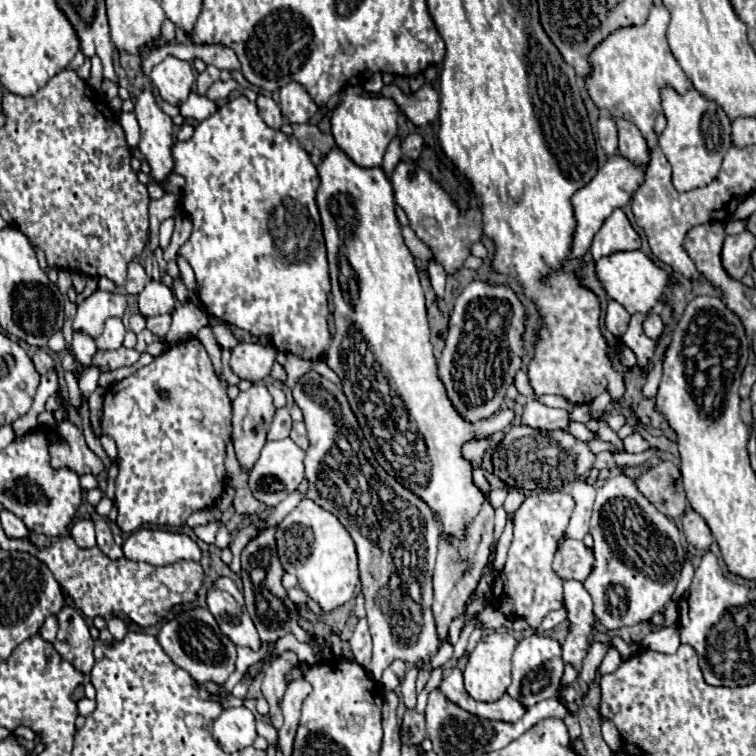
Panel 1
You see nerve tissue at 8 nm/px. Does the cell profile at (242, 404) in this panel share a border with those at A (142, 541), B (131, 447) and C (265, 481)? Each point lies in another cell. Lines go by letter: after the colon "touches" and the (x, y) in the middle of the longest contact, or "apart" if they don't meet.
A: apart
B: touches (231, 421)
C: touches (259, 455)

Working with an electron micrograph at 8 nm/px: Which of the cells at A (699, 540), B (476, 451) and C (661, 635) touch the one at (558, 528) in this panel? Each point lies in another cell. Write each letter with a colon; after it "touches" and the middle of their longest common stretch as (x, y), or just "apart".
A: apart
B: apart
C: apart

